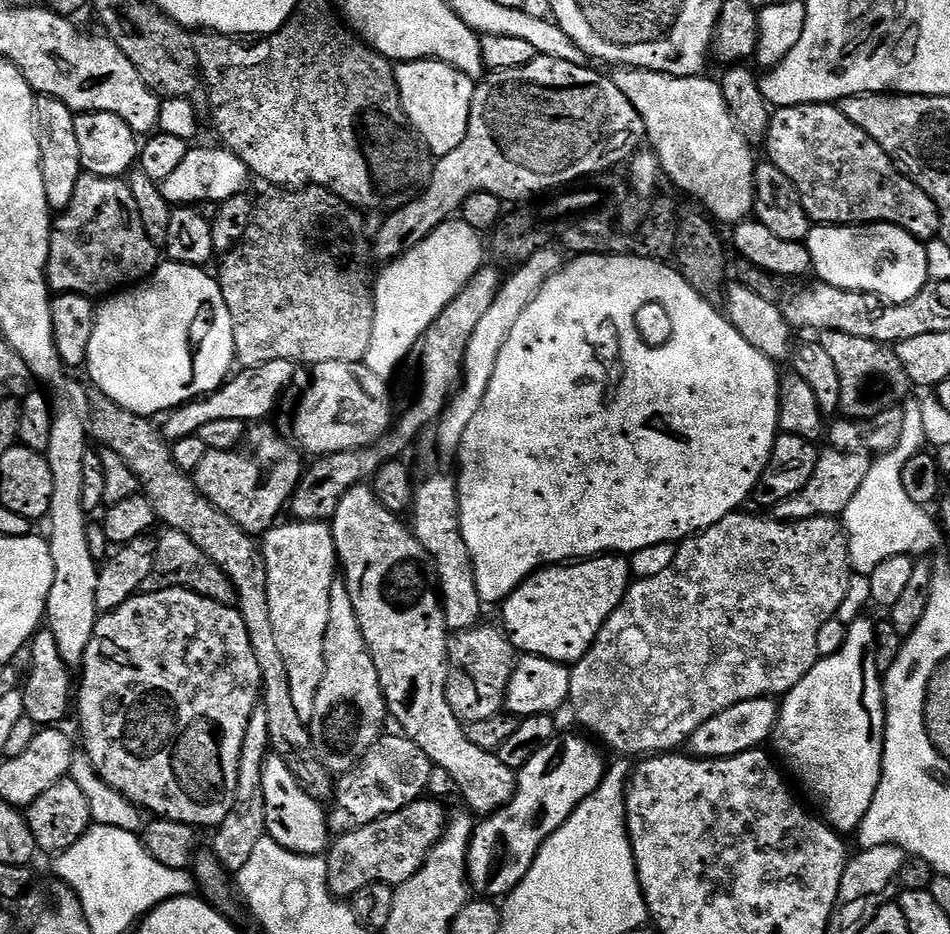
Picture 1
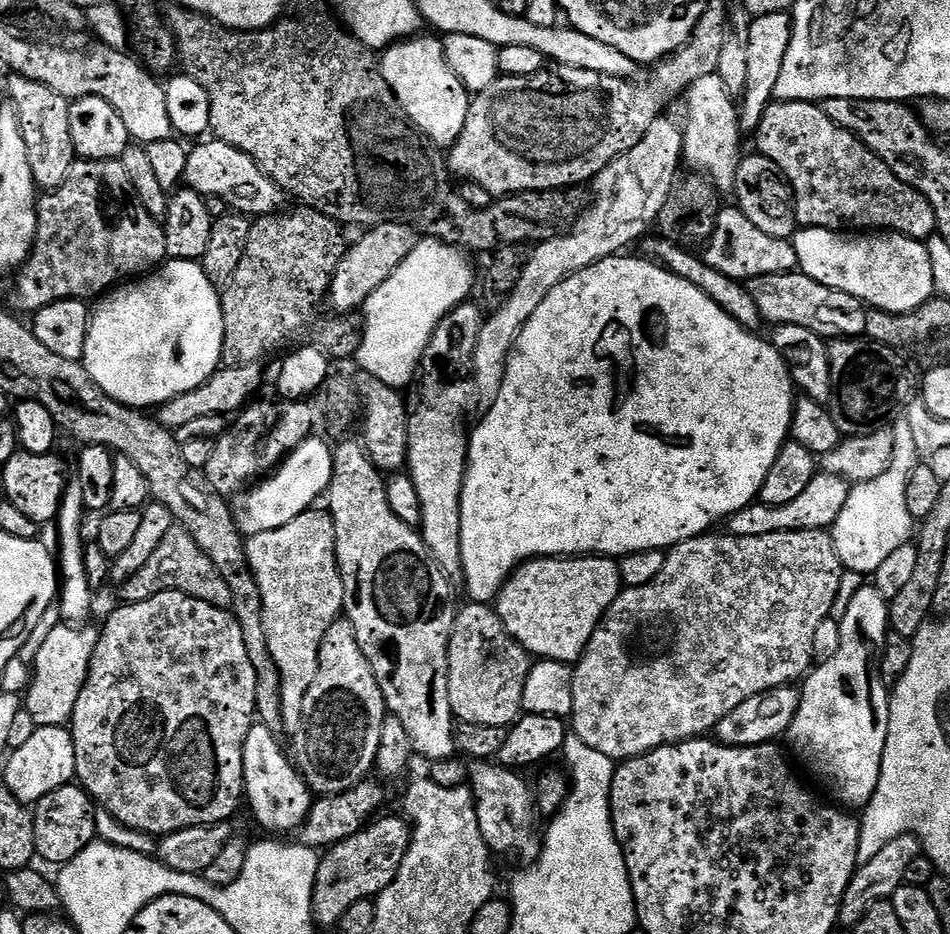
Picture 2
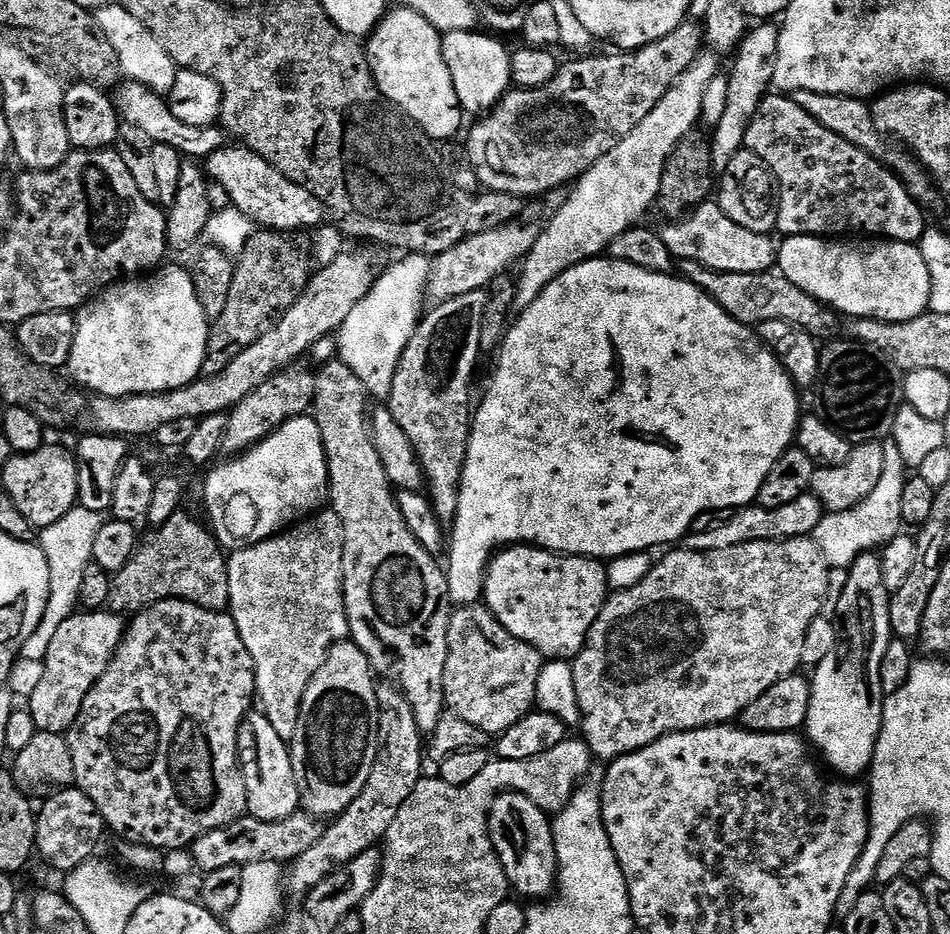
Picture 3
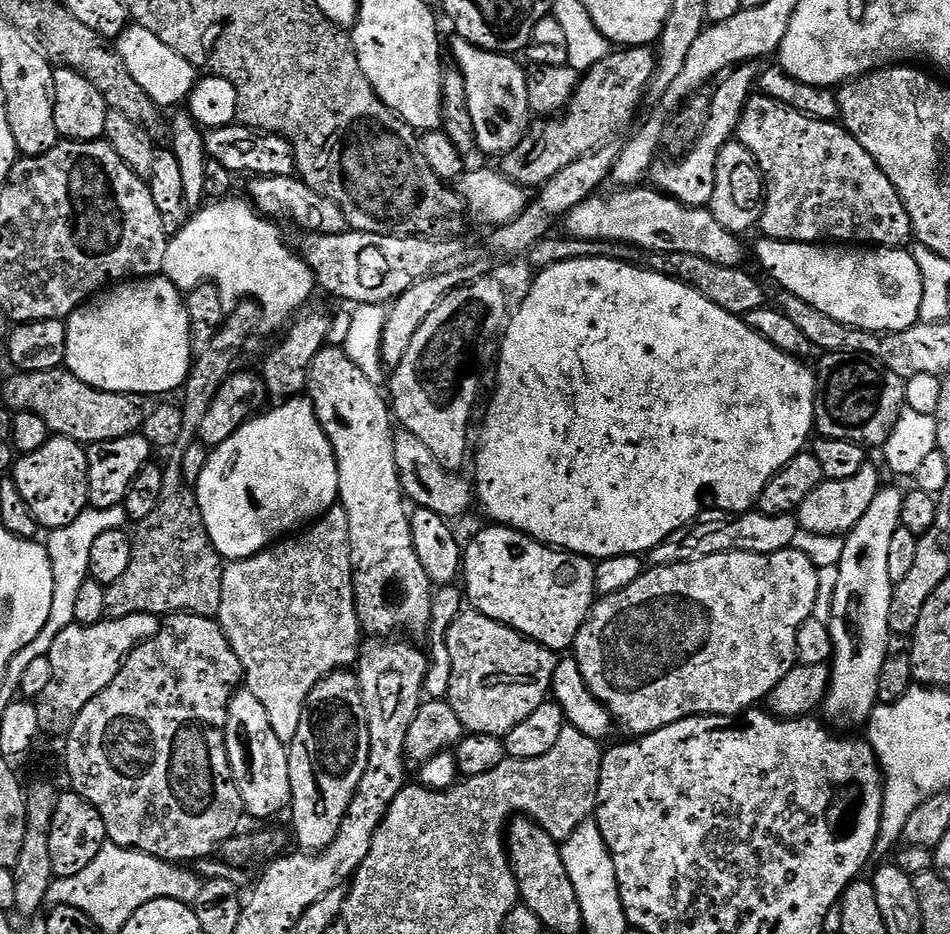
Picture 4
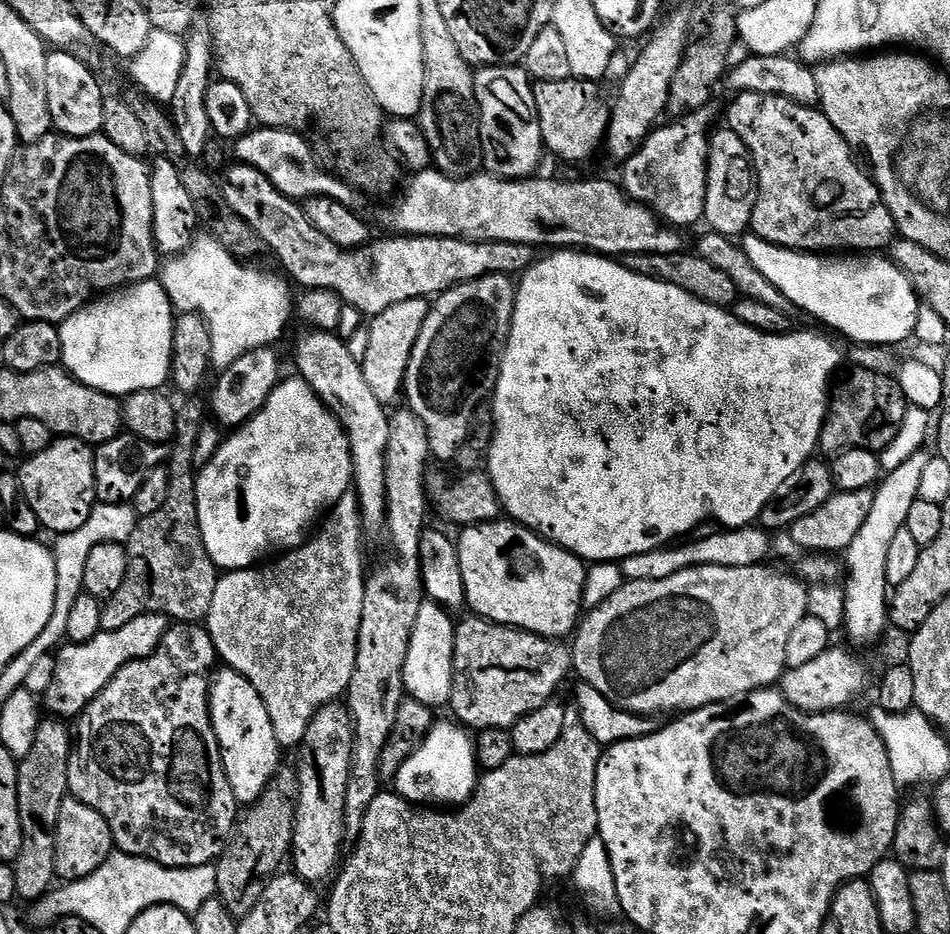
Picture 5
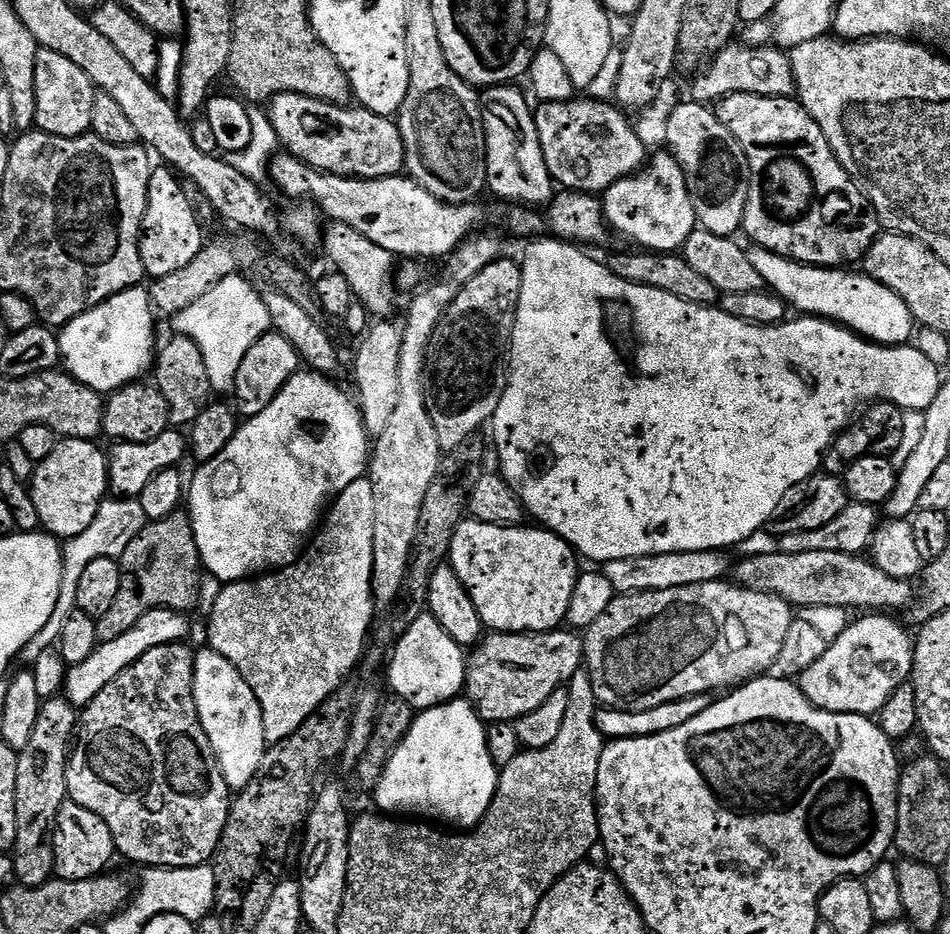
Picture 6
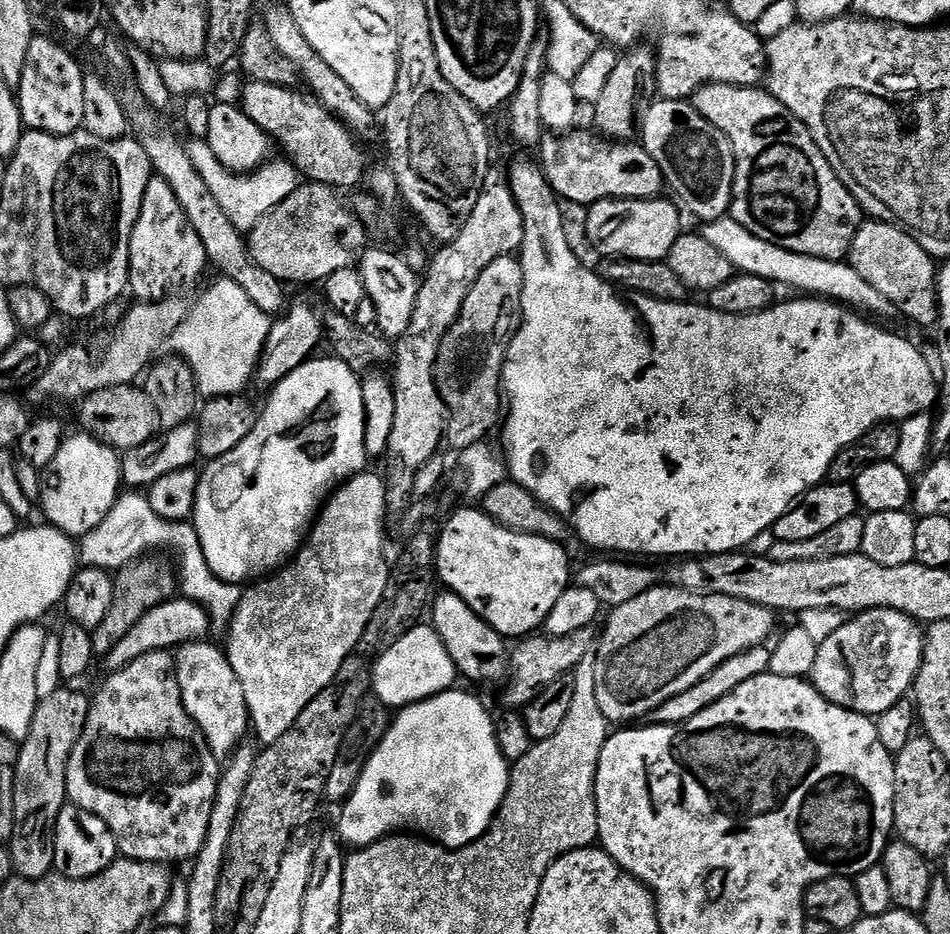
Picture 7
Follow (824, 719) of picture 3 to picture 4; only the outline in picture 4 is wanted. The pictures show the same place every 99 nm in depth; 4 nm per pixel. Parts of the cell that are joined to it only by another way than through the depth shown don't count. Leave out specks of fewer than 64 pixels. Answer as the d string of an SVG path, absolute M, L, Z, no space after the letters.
M881 487L880 493L874 498L874 502L870 502L870 510L866 510L866 514L862 514L862 518L855 524L851 532L847 533L844 540L844 553L840 559L838 574L838 586L834 590L833 608L830 627L832 629L832 658L830 661L830 683L828 686L828 694L824 697L822 712L832 719L831 727L836 730L844 730L840 728L856 728L867 725L868 719L872 717L872 711L876 709L880 695L878 694L878 682L882 678L882 666L886 662L886 658L890 654L888 648L888 640L890 641L890 633L888 631L888 619L890 618L890 598L892 597L892 589L894 587L890 578L890 538L894 538L894 534L902 527L900 523L900 515L902 514L902 502L904 501L904 492L901 489Z

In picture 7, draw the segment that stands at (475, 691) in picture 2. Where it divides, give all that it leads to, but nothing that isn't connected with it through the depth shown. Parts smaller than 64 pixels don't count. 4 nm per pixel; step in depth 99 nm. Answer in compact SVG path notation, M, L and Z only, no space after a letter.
M595 627L574 630L569 636L554 636L549 638L544 634L536 634L531 638L519 641L517 648L510 652L510 679L507 681L508 689L504 692L504 700L509 709L520 710L529 704L550 682L559 676L567 676L576 671L578 662L586 658L586 654L594 651L598 644L598 632Z

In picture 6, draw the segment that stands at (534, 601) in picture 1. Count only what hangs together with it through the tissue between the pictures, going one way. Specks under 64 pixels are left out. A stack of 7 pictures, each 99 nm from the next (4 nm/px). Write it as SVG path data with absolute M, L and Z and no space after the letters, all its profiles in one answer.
M465 518L461 521L460 525L457 526L456 533L454 534L450 553L450 563L453 570L458 574L462 586L466 586L466 590L470 594L470 598L478 610L480 621L483 622L485 629L491 630L492 632L554 632L567 621L568 611L570 610L570 597L574 594L574 586L576 585L576 577L578 575L578 567L576 568L578 554L564 541L564 539L562 539L562 537L556 536L553 532L549 532L540 526L528 527L529 526L503 528L502 526L487 524L481 520Z

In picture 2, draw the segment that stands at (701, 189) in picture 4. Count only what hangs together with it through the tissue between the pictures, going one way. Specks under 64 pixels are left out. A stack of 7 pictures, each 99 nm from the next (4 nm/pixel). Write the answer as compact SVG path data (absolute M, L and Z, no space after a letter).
M789 13L762 14L755 17L748 27L748 49L746 50L747 73L744 95L739 97L740 130L744 134L755 133L762 122L762 114L773 103L778 86L778 74L786 62L786 50L790 50L792 41L792 17Z

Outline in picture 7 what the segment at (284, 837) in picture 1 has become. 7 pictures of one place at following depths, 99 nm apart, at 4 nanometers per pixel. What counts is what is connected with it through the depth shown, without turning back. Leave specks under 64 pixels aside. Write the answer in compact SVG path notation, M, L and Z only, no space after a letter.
M209 642L185 644L175 653L176 677L182 694L182 702L198 730L206 738L216 759L224 762L245 743L250 732L246 694L242 694L242 682L234 674L225 649L215 648Z

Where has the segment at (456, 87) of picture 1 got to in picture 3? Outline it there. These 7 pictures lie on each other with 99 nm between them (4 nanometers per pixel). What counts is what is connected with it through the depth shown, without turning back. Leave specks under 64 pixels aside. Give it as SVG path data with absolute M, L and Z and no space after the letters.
M393 7L376 27L366 44L370 70L386 98L404 111L434 142L457 139L466 113L454 90L450 66L446 66L442 34L422 14L409 8Z

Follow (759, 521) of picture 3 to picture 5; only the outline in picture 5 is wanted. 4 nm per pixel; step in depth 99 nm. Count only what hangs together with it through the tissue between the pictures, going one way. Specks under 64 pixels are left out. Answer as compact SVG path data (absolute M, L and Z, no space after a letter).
M759 526L746 528L729 528L716 530L701 540L689 539L687 542L676 542L671 546L655 548L642 554L627 556L619 561L625 581L654 582L662 578L670 578L670 574L678 574L682 570L690 570L698 566L754 566L764 564L769 559L769 533Z

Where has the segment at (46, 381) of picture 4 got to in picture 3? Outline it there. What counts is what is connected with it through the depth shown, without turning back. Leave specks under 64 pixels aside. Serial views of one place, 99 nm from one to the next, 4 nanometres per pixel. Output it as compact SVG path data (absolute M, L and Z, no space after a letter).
M341 251L329 264L323 265L319 269L321 272L309 279L294 306L290 306L276 325L266 330L258 342L254 342L254 346L246 346L246 350L242 350L242 354L238 354L238 358L234 358L226 370L207 378L197 378L185 388L172 388L169 392L147 392L133 396L93 395L90 400L92 424L96 427L93 429L101 436L152 438L161 426L166 426L166 422L175 422L177 418L200 421L203 416L230 413L242 402L242 398L254 394L254 390L258 390L258 386L262 386L262 382L269 380L274 373L307 357L319 339L339 333L354 306L366 298L376 282L378 270L372 266L372 260L366 253L348 251Z

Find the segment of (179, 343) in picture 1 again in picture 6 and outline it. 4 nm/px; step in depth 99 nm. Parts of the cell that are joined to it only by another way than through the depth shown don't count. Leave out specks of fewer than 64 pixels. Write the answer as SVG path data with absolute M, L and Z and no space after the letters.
M147 287L127 288L106 298L98 306L78 314L78 318L74 318L69 324L65 324L63 328L59 329L60 358L63 371L101 394L117 392L124 385L139 381L143 377L140 375L147 368L149 371L154 364L154 353L158 348L155 319L157 320L157 317L154 315L152 298Z

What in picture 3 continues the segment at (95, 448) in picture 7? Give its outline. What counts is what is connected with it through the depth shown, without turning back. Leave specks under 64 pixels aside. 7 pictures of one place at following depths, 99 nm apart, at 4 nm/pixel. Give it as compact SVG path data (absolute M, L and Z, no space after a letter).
M48 442L33 452L14 454L10 462L6 462L2 476L3 491L37 530L54 526L58 518L66 518L66 514L70 514L70 510L77 507L78 466L71 447L63 448L60 444Z

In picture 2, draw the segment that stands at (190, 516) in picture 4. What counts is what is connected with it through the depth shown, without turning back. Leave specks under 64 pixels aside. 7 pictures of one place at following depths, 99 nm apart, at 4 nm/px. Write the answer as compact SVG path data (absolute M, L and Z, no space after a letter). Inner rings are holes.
M296 206L300 208L289 207L287 210L273 212L270 216L262 216L252 220L252 229L250 238L246 238L246 254L242 254L242 262L238 262L238 270L234 270L234 278L230 278L228 284L223 285L220 305L224 315L224 349L223 363L228 366L239 366L241 364L255 364L263 361L263 356L268 356L271 352L276 352L295 332L300 332L304 328L304 323L312 316L312 311L319 306L327 297L328 288L332 284L332 276L336 273L338 262L342 259L346 251L344 236L341 225L337 224L326 214L322 214L316 208L307 206ZM174 526L166 538L162 538L162 543L158 545L158 550L154 550L150 562L146 566L130 577L126 583L119 589L120 600L125 604L137 604L146 602L146 598L154 598L154 594L163 592L181 592L187 596L198 598L202 602L210 602L210 606L231 609L232 591L227 582L222 578L222 574L210 562L206 554L190 538L190 534L185 528Z

